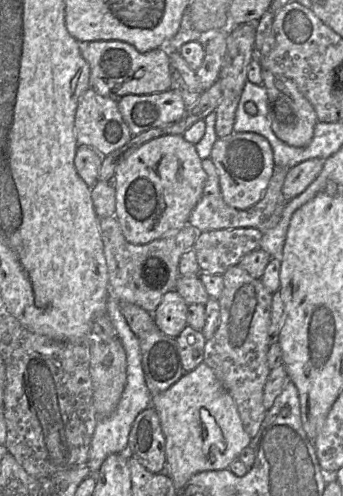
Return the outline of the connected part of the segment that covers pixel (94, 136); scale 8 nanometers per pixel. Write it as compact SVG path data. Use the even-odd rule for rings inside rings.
M90 87L79 99L75 115L75 132L79 146L95 149L102 156L125 146L133 137L130 128L123 120L117 99L98 94Z

